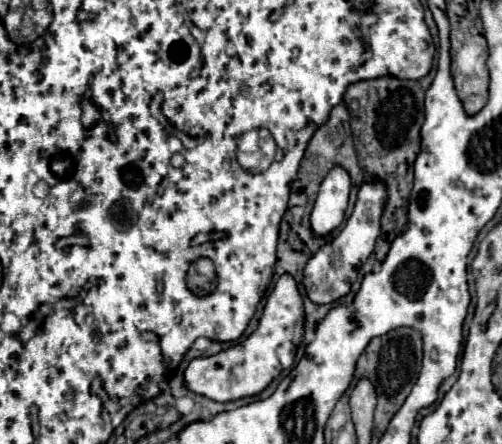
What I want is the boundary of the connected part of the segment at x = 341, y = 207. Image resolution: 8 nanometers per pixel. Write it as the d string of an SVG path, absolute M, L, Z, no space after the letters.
M342 166L332 168L328 172L328 178L320 184L320 194L310 214L312 232L320 232L320 238L328 236L344 222L344 212L348 206L348 194L350 194L352 182L350 182L350 174L346 174L346 170L340 170L340 168Z

